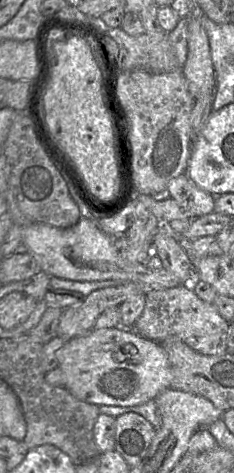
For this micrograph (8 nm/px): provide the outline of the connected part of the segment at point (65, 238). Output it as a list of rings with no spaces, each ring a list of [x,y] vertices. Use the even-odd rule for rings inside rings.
[[[80,217],[78,222],[70,227],[57,228],[42,223],[22,225],[23,244],[41,271],[49,276],[73,281],[102,281],[102,280],[123,280],[137,283],[143,289],[143,293],[150,290],[162,288],[174,288],[181,285],[181,281],[164,268],[152,270],[142,263],[132,263],[122,258],[113,245],[113,238],[105,234],[95,223],[86,218]]]

